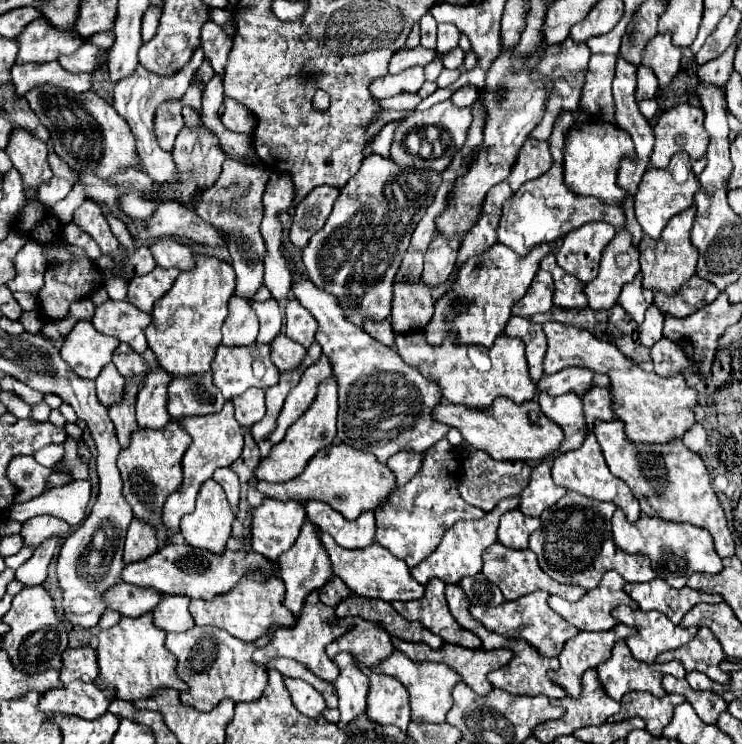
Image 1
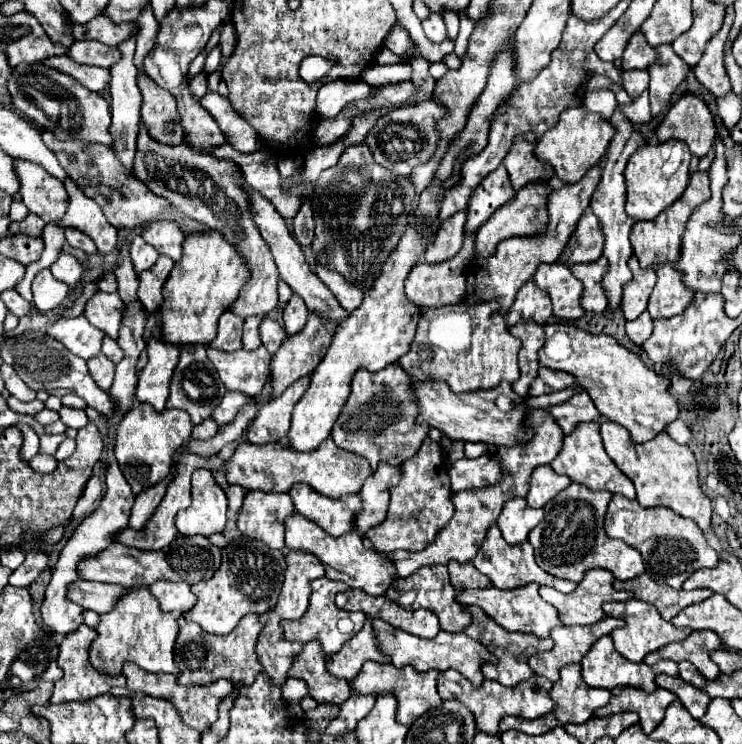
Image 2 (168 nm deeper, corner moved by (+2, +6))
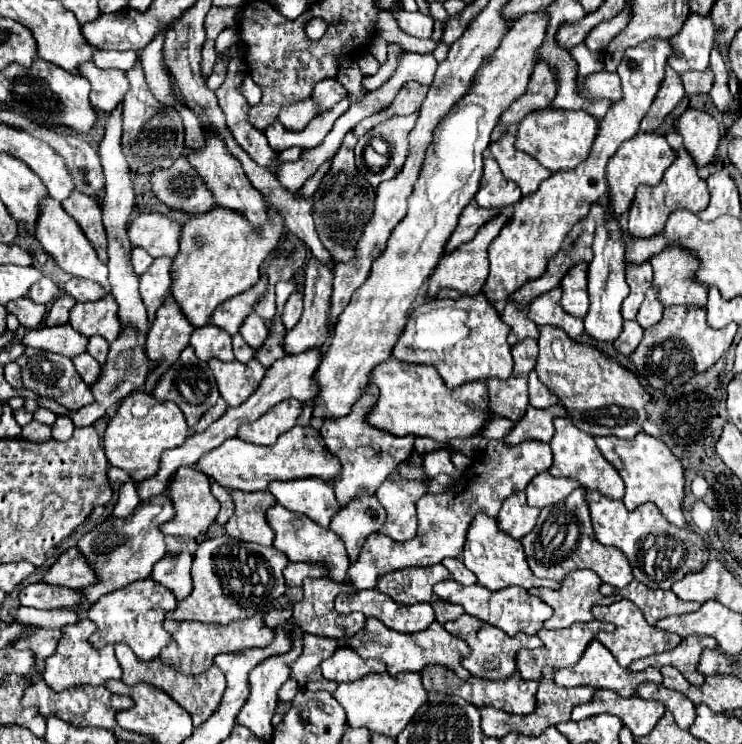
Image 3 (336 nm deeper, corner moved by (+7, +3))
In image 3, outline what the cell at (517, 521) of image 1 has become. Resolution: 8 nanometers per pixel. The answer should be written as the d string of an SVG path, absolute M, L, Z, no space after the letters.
M516 492L514 496L504 500L500 514L498 514L498 522L504 532L520 540L524 534L528 534L536 526L538 514L540 514L538 508L532 508L526 504L526 494Z

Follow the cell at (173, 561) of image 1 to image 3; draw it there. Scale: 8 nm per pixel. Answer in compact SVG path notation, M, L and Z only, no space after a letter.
M70 548L60 554L60 558L50 566L50 570L42 578L42 582L72 590L92 586L92 580L96 580L96 574L92 572L92 568L88 568L88 562L84 560L84 556L80 556L78 548Z

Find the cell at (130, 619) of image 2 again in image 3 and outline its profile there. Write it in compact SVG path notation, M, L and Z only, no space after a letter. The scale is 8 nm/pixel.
M146 578L112 592L112 596L104 596L104 600L98 600L96 604L92 604L92 608L86 614L98 626L94 636L98 636L100 646L124 642L132 648L132 652L140 660L152 660L160 656L162 648L168 644L170 634L162 628L162 622L166 618L166 610L172 610L172 608L176 608L174 594L166 586Z

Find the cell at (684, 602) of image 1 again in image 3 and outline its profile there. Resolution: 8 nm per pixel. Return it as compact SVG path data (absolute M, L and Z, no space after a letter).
M632 580L622 590L616 590L616 588L608 586L608 584L602 584L600 594L604 594L604 596L620 594L622 598L632 600L642 610L648 624L656 624L658 620L662 620L666 616L672 616L672 614L696 612L700 608L700 604L682 602L672 590L652 590L652 588L646 588L638 580Z

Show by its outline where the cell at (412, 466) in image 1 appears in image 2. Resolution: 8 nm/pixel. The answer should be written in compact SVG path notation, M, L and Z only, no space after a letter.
M381 463L373 477L365 481L361 489L361 499L363 499L363 511L355 519L355 531L365 535L367 529L375 527L385 519L385 511L389 505L389 489L393 489L401 481L401 465L389 465Z

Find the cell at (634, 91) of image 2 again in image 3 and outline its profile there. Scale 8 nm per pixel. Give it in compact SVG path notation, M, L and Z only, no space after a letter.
M596 72L596 74L588 74L584 78L584 88L582 90L576 90L580 98L586 98L586 100L602 100L602 98L608 98L608 100L620 100L622 92L620 92L620 78L612 72Z

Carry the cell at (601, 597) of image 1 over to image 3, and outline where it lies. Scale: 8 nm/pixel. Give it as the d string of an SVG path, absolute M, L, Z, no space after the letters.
M574 570L574 572L570 572L570 574L562 580L562 586L560 586L558 590L532 588L532 590L528 590L528 592L534 594L534 596L538 596L538 598L542 598L548 606L554 608L554 616L544 622L544 628L556 630L556 628L572 626L574 622L592 622L592 620L594 620L594 616L592 616L592 612L590 612L592 606L596 606L596 604L608 606L608 604L620 600L620 596L616 596L616 594L612 594L612 596L602 596L602 594L598 592L600 584L602 584L602 582L600 582L600 578L596 576L596 572L592 574L592 572L588 572L588 570Z

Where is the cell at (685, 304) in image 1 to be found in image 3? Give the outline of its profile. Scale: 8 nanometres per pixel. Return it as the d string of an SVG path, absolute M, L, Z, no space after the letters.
M650 288L644 296L644 302L636 314L636 322L642 326L642 328L648 328L652 324L656 324L662 316L662 304L656 300L656 288Z

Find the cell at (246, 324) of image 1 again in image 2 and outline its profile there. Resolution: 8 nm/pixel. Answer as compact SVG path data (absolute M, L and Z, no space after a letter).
M227 309L219 317L219 331L217 337L209 343L209 347L221 349L221 351L237 351L243 347L241 335L243 335L243 319L237 317L231 309Z

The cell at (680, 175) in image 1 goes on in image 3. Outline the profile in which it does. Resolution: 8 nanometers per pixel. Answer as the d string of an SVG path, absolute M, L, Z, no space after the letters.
M638 132L634 138L630 138L626 144L622 144L616 154L608 160L606 166L606 182L608 182L608 200L614 212L628 212L634 192L638 188L638 184L648 184L654 186L662 180L666 168L674 162L674 150L668 146L664 136L658 134L646 134L646 132Z

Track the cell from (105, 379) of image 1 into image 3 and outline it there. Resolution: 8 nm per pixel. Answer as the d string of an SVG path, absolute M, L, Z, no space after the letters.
M84 352L84 354L80 354L80 356L74 356L72 362L74 362L74 366L76 366L76 372L82 376L82 380L84 380L88 386L90 386L92 380L96 380L96 376L100 374L100 364L98 364L92 356L88 356L88 352Z

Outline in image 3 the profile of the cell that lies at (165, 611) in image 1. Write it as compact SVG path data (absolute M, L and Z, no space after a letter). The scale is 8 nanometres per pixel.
M188 550L168 552L162 560L154 564L150 578L170 588L176 600L184 600L192 592L190 564L192 564L192 554Z

